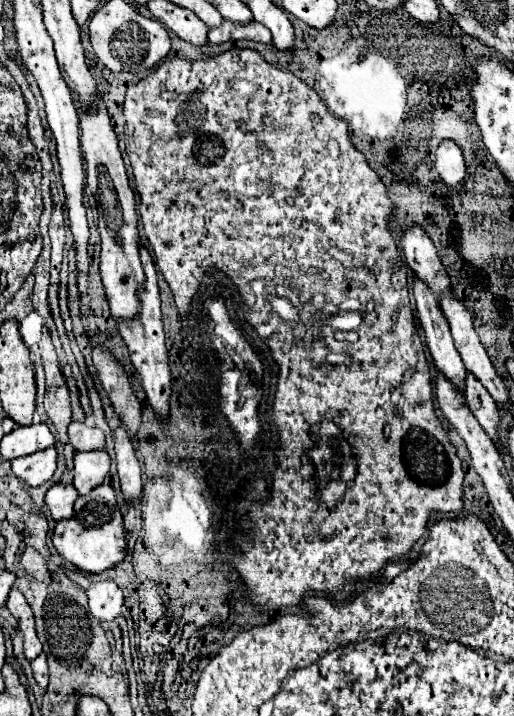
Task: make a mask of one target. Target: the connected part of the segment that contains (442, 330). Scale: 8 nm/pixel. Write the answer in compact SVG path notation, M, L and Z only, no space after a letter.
M414 274L414 300L418 320L436 368L444 372L444 376L448 376L454 384L460 384L460 388L464 388L466 368L462 364L458 350L454 348L448 320L428 284L424 284L424 280L420 280L416 274Z

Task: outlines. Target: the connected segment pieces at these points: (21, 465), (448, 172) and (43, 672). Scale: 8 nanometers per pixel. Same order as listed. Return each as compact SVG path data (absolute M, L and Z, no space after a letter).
M48 448L44 452L36 452L32 456L12 460L12 472L18 480L28 486L46 484L56 470L56 450Z
M442 140L436 150L436 170L446 186L456 186L466 174L460 148L452 140Z
M40 654L36 660L32 660L32 674L34 680L38 682L40 688L48 686L48 664L46 664L46 654Z

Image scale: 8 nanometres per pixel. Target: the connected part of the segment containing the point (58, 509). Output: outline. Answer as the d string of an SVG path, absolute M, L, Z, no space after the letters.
M54 484L50 486L50 490L46 492L46 506L52 514L52 518L56 522L60 520L68 520L74 512L72 512L72 506L74 506L74 500L78 498L78 492L72 484Z

